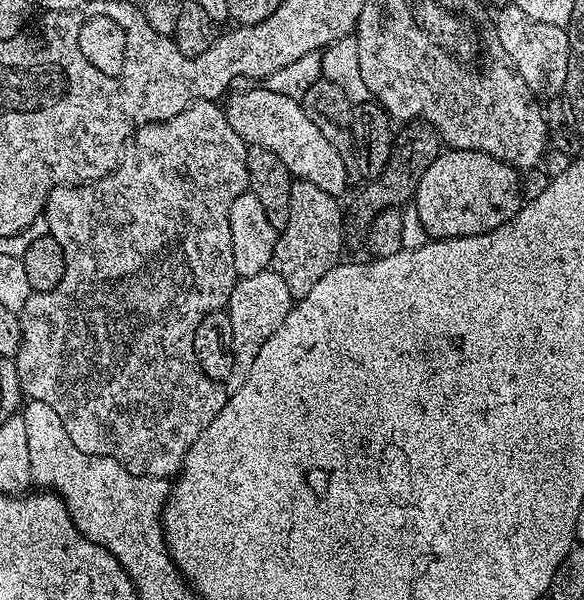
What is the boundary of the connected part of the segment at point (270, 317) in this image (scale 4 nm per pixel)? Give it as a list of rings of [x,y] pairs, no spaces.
[[[272,269],[257,273],[254,276],[238,278],[237,283],[231,289],[227,310],[231,317],[231,345],[233,346],[233,368],[227,380],[230,392],[239,389],[243,381],[247,381],[247,373],[259,357],[259,349],[263,349],[263,341],[283,325],[283,317],[287,317],[289,310],[293,308],[294,297],[291,289],[279,273]]]

